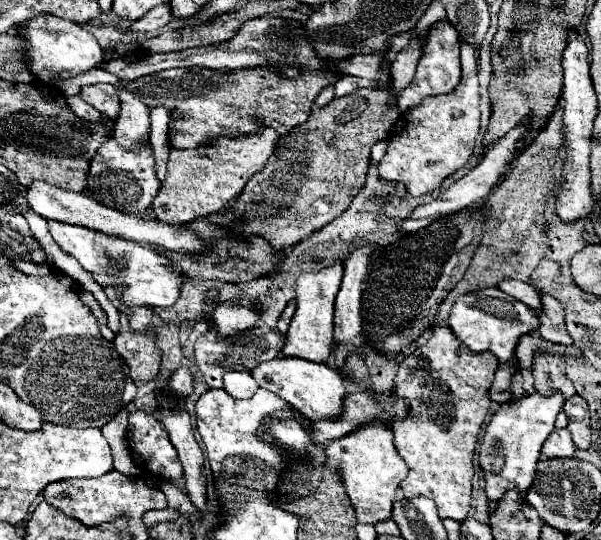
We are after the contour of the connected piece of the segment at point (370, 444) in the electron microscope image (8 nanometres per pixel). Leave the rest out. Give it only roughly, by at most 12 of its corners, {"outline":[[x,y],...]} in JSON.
{"outline":[[387,421],[327,443],[359,523],[391,517],[407,465]]}

